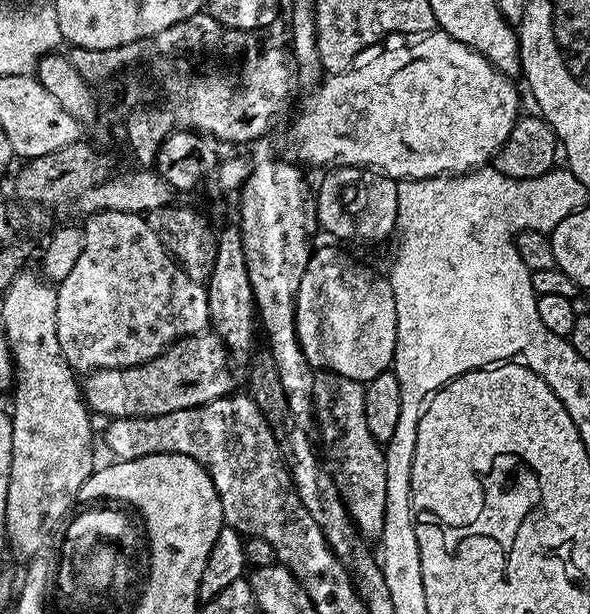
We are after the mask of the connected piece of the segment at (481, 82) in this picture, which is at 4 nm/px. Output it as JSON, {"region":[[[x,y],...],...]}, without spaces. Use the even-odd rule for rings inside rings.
{"region":[[[433,29],[419,37],[413,38],[405,47],[392,47],[389,51],[377,50],[373,59],[365,58],[359,65],[353,66],[339,75],[328,75],[315,88],[312,100],[304,107],[304,112],[296,119],[296,124],[288,131],[284,139],[283,158],[295,161],[297,164],[313,163],[319,169],[329,165],[338,167],[371,167],[373,171],[380,171],[391,179],[429,179],[435,175],[458,175],[466,171],[475,171],[476,168],[485,166],[499,151],[500,147],[510,137],[510,129],[514,129],[516,120],[521,114],[520,95],[511,78],[503,75],[499,69],[492,66],[486,57],[482,57],[472,47],[462,45],[462,41],[454,41],[445,31]]]}

